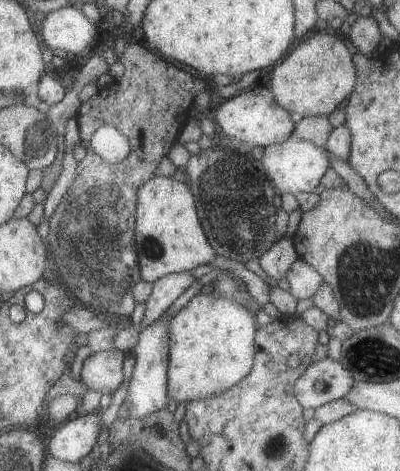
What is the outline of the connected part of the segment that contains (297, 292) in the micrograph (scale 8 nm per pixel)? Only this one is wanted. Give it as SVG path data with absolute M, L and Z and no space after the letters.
M298 258L297 261L293 263L291 269L289 269L287 279L290 284L289 293L291 293L297 301L313 297L317 289L321 287L321 283L324 283L323 277L321 277L311 265L308 265L300 258Z

